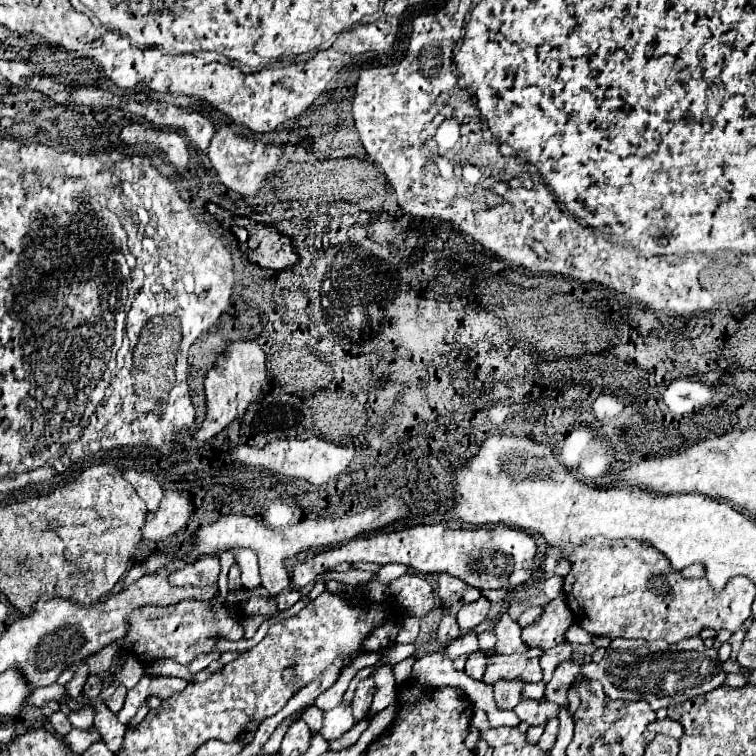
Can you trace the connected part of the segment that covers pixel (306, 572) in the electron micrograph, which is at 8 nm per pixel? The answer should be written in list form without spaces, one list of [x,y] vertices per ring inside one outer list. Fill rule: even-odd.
[[[419,524],[395,532],[379,532],[365,538],[355,538],[337,548],[323,550],[317,556],[297,562],[293,566],[293,582],[297,588],[309,584],[323,570],[335,568],[341,562],[375,562],[375,564],[405,564],[417,574],[451,574],[461,578],[469,586],[479,590],[499,590],[499,588],[517,588],[525,586],[535,572],[537,546],[535,538],[515,528],[447,528],[443,524]]]

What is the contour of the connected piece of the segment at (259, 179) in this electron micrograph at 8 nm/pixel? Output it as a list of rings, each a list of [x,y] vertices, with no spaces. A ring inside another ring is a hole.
[[[223,126],[213,136],[213,140],[209,144],[209,150],[207,150],[207,156],[213,164],[213,168],[217,170],[221,182],[227,188],[231,188],[231,190],[235,190],[243,196],[251,196],[251,194],[259,192],[265,186],[267,178],[277,170],[279,154],[281,154],[279,146],[263,144],[263,142],[251,142],[251,140],[239,136],[237,132],[233,132],[231,126]]]

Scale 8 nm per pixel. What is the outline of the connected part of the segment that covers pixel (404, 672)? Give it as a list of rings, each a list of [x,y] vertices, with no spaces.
[[[407,658],[407,660],[399,662],[399,664],[395,664],[393,672],[395,672],[395,682],[397,682],[397,684],[401,684],[403,680],[407,680],[407,678],[409,678],[413,664],[415,664],[415,660],[413,660],[413,658]]]

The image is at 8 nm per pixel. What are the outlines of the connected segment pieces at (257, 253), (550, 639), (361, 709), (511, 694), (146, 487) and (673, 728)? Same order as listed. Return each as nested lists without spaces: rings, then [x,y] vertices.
[[[255,228],[255,232],[249,234],[249,240],[241,246],[249,262],[261,266],[261,268],[273,268],[283,270],[297,262],[297,254],[291,246],[291,240],[283,234],[279,234],[275,228]]]
[[[561,596],[543,608],[543,614],[535,624],[523,628],[523,640],[527,646],[541,646],[543,650],[553,648],[555,644],[563,642],[563,634],[571,624],[573,614],[567,606],[567,600]]]
[[[365,678],[357,690],[355,690],[355,698],[351,702],[351,708],[353,708],[353,716],[355,720],[363,720],[363,716],[367,714],[367,710],[371,708],[371,700],[373,700],[373,692],[375,692],[375,684],[371,678]]]
[[[501,680],[495,684],[495,704],[499,710],[513,710],[519,702],[523,684],[517,680]]]
[[[133,470],[125,472],[123,476],[133,484],[133,488],[137,490],[137,494],[139,494],[141,500],[145,502],[147,510],[153,512],[153,510],[159,506],[159,500],[163,498],[163,490],[161,490],[159,482],[157,482],[155,478],[151,478],[151,476],[143,476],[143,474],[133,472]]]
[[[665,718],[663,720],[656,720],[654,723],[649,724],[648,726],[650,731],[654,731],[659,734],[667,734],[671,738],[681,738],[683,736],[683,726],[675,720],[670,718]]]

